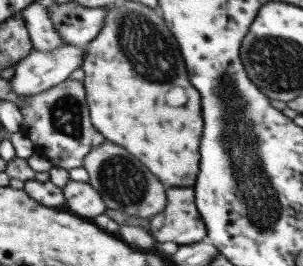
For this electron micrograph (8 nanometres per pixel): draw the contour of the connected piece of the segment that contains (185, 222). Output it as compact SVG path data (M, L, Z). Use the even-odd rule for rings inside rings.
M169 187L163 212L151 218L151 236L157 242L191 244L206 235L206 228L194 204L192 187Z

